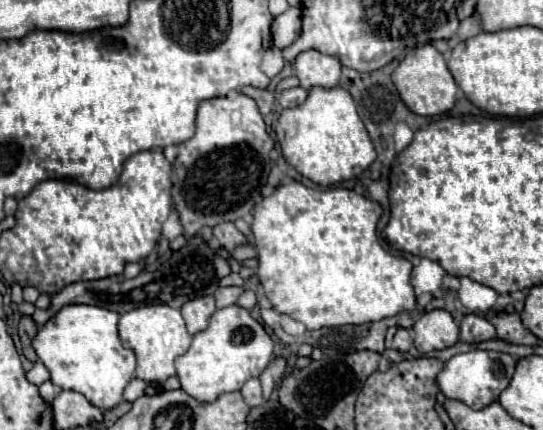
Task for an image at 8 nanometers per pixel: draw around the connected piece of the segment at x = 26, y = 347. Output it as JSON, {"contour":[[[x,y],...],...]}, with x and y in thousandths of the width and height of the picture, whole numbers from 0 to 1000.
{"contour":[[[39,737],[35,747],[35,784],[39,784],[39,812],[42,812],[42,826],[64,844],[68,840],[68,826],[57,807],[57,788],[68,779],[68,756],[57,747],[57,737]]]}

